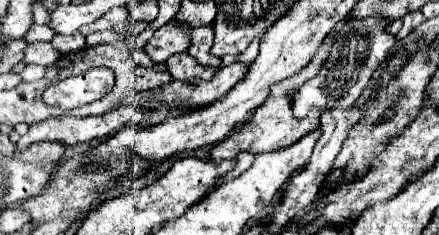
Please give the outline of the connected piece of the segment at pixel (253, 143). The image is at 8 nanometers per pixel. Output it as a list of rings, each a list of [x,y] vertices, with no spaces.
[[[327,36],[327,40],[323,40],[323,44],[319,46],[317,54],[315,54],[315,60],[303,70],[299,72],[299,76],[291,76],[291,80],[283,80],[279,84],[275,84],[275,88],[271,88],[271,94],[269,98],[265,100],[265,104],[255,112],[255,116],[251,118],[251,122],[243,124],[237,132],[233,132],[229,138],[225,138],[223,142],[215,144],[213,150],[211,150],[211,158],[213,160],[221,160],[221,158],[233,158],[237,156],[239,152],[255,152],[255,154],[261,154],[261,152],[271,152],[271,150],[279,150],[279,148],[285,148],[289,144],[295,144],[299,138],[303,138],[305,134],[309,134],[311,130],[317,130],[319,128],[319,118],[317,116],[311,116],[311,118],[293,118],[293,98],[291,94],[295,94],[307,80],[315,78],[319,74],[319,70],[323,68],[325,64],[325,58],[329,54],[329,48],[333,46],[333,38]]]

